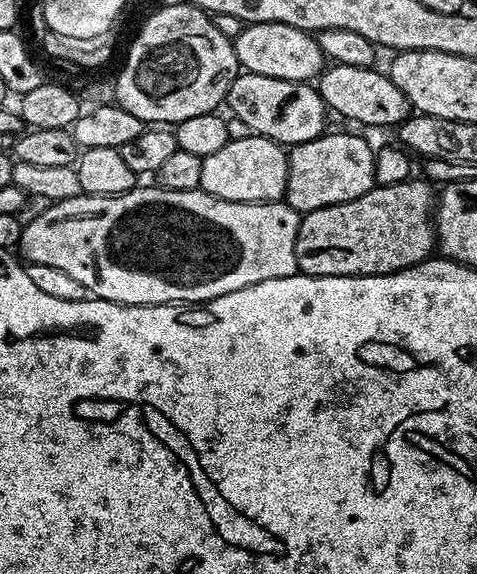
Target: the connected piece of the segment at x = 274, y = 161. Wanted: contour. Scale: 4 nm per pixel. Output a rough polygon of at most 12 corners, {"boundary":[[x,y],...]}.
{"boundary":[[232,137],[203,159],[199,189],[226,202],[277,202],[288,151]]}

